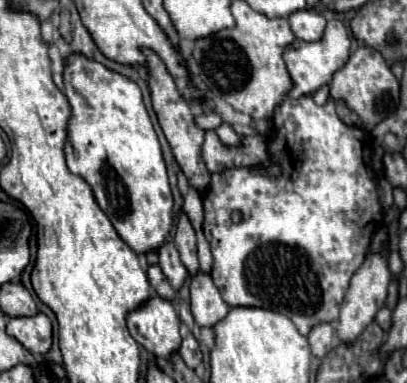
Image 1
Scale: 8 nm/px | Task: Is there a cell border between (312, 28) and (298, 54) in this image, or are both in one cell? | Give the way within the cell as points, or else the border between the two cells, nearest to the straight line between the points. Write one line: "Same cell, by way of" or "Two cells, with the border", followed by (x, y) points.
Two cells, with the border (296, 40), (301, 40), (307, 43), (319, 42), (323, 38), (325, 27), (327, 24), (327, 18)

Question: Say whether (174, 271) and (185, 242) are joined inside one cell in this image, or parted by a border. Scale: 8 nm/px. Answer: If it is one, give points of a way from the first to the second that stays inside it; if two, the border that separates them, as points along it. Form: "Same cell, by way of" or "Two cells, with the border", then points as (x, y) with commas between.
Two cells, with the border (172, 236), (174, 238), (175, 245), (179, 250), (181, 263), (183, 263), (185, 269), (187, 269), (189, 277)

